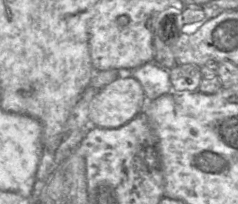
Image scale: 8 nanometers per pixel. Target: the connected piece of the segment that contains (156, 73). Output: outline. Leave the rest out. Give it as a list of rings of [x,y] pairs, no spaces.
[[[147,62],[132,70],[131,76],[141,84],[146,100],[152,101],[172,91],[169,70],[155,62]]]

